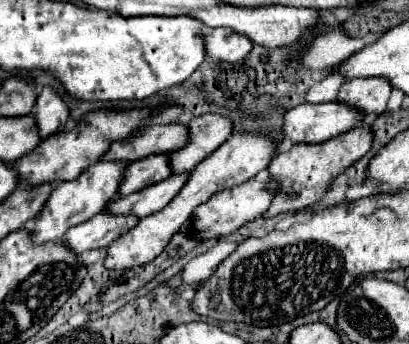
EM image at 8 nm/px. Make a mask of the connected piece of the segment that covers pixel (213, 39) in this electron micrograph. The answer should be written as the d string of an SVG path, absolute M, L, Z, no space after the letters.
M215 28L215 30L205 30L201 34L201 40L205 44L205 54L209 58L221 60L221 62L241 62L249 52L251 52L251 40L247 36L233 34L227 28Z

